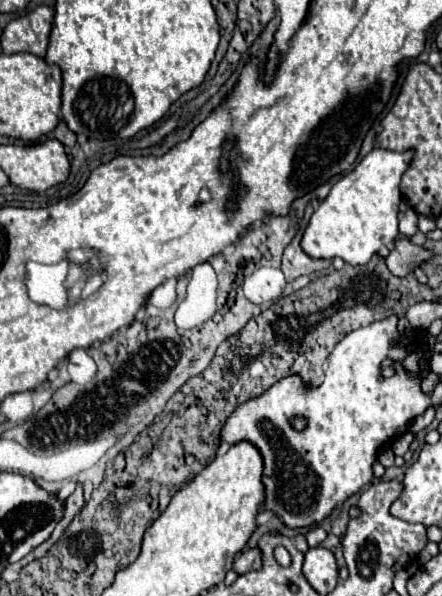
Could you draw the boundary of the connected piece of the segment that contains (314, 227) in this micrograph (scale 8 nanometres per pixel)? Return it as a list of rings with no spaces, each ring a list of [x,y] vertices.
[[[373,148],[349,174],[345,174],[329,192],[329,196],[319,204],[319,208],[313,212],[311,222],[301,238],[301,248],[305,248],[305,252],[313,258],[343,258],[347,264],[367,264],[373,254],[377,254],[377,250],[383,244],[395,242],[397,234],[399,234],[399,220],[397,220],[397,212],[399,212],[399,202],[401,202],[401,192],[399,192],[399,182],[403,172],[407,170],[409,162],[413,158],[413,150],[403,150],[403,152],[395,152],[395,150],[385,150],[385,148]]]

